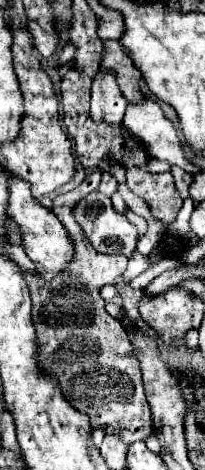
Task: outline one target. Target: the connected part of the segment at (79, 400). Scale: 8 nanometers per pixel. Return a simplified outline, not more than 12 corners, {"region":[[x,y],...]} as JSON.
{"region":[[54,197],[68,269],[28,275],[40,369],[126,445],[154,433],[140,365],[100,295],[126,257],[100,255]]}

